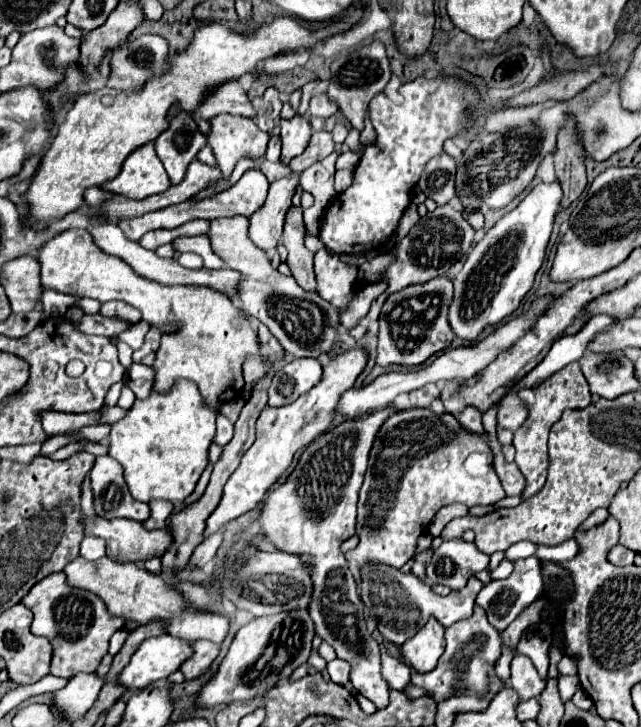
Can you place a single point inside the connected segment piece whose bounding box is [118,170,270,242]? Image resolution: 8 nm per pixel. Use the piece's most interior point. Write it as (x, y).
(248, 194)

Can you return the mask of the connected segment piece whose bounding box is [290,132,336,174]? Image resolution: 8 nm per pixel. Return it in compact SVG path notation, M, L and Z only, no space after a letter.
M314 132L312 140L310 140L310 146L306 148L306 152L302 156L296 156L290 162L290 170L300 174L306 168L310 168L312 164L316 164L316 162L324 160L326 156L330 156L334 150L336 150L336 144L334 144L330 132Z

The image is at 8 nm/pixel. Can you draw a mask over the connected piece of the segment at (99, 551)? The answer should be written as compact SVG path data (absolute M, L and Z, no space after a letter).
M88 536L88 538L84 538L84 542L80 544L80 554L86 558L86 560L96 560L96 558L102 558L104 556L104 540L100 540L100 538L92 538L92 536Z

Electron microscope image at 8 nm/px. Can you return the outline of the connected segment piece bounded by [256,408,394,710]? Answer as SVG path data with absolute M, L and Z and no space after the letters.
M382 408L362 420L344 422L318 436L302 452L286 482L268 492L262 512L256 518L260 522L260 534L266 536L276 550L294 554L302 564L310 566L312 600L308 612L316 624L316 634L336 650L338 658L350 664L354 690L372 700L380 710L388 706L390 696L390 686L380 674L380 644L368 634L358 588L340 544L354 536L356 502L368 464L368 452L378 428L392 412L394 408Z

